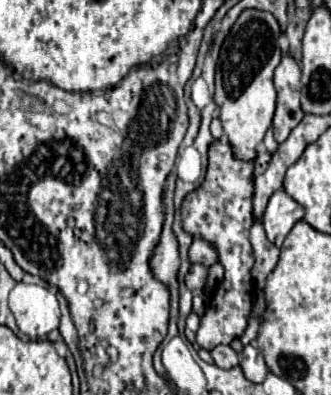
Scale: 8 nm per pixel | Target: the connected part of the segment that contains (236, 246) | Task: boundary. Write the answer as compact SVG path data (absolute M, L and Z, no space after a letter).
M220 139L210 145L208 151L208 171L202 187L188 193L182 203L182 221L184 229L194 237L202 237L216 245L218 261L224 265L224 279L218 285L214 299L206 313L200 319L200 329L196 333L196 343L212 351L216 345L230 345L234 339L242 337L248 315L252 311L252 265L254 253L248 241L250 227L254 223L252 217L252 169L254 163L238 161L232 155L230 143Z

